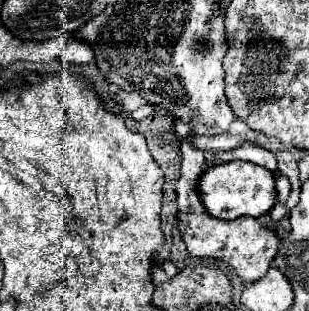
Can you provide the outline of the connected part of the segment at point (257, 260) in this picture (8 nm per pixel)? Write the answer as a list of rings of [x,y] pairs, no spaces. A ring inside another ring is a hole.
[[[189,133],[181,145],[181,177],[177,181],[177,205],[179,205],[179,231],[181,237],[187,245],[187,251],[191,257],[209,257],[215,261],[223,261],[227,263],[245,283],[253,283],[257,279],[261,279],[273,257],[277,255],[279,249],[279,239],[275,235],[275,231],[263,227],[257,219],[253,217],[241,217],[241,219],[233,219],[233,221],[223,221],[223,219],[215,219],[211,217],[197,195],[197,181],[205,169],[205,151],[197,149],[191,141],[195,133]]]

